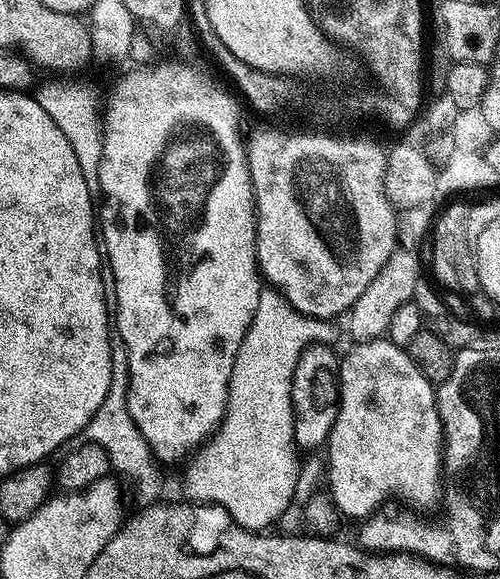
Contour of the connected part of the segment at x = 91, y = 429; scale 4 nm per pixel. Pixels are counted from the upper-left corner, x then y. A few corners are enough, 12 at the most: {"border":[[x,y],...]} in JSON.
{"border":[[110,332],[111,387],[83,434],[109,468],[154,500],[148,443],[127,411],[129,360]]}

